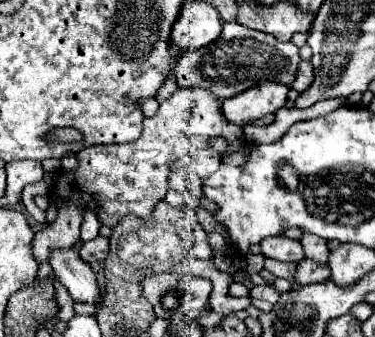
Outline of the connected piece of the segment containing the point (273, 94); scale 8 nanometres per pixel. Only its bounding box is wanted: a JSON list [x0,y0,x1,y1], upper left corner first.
[222,83,290,127]

